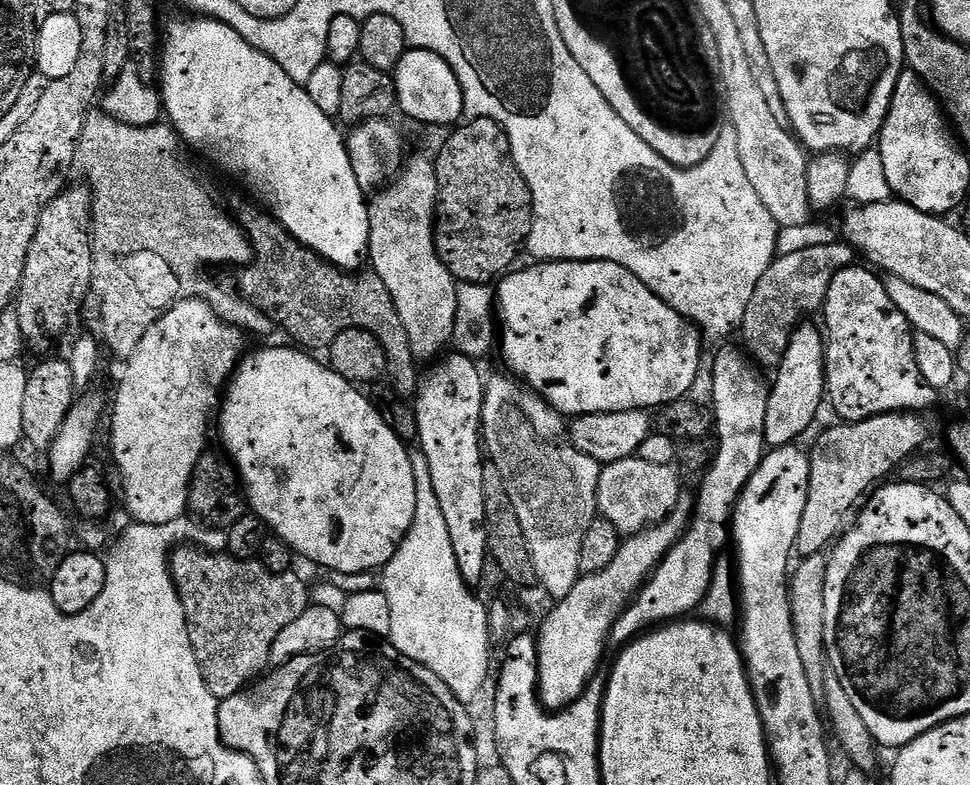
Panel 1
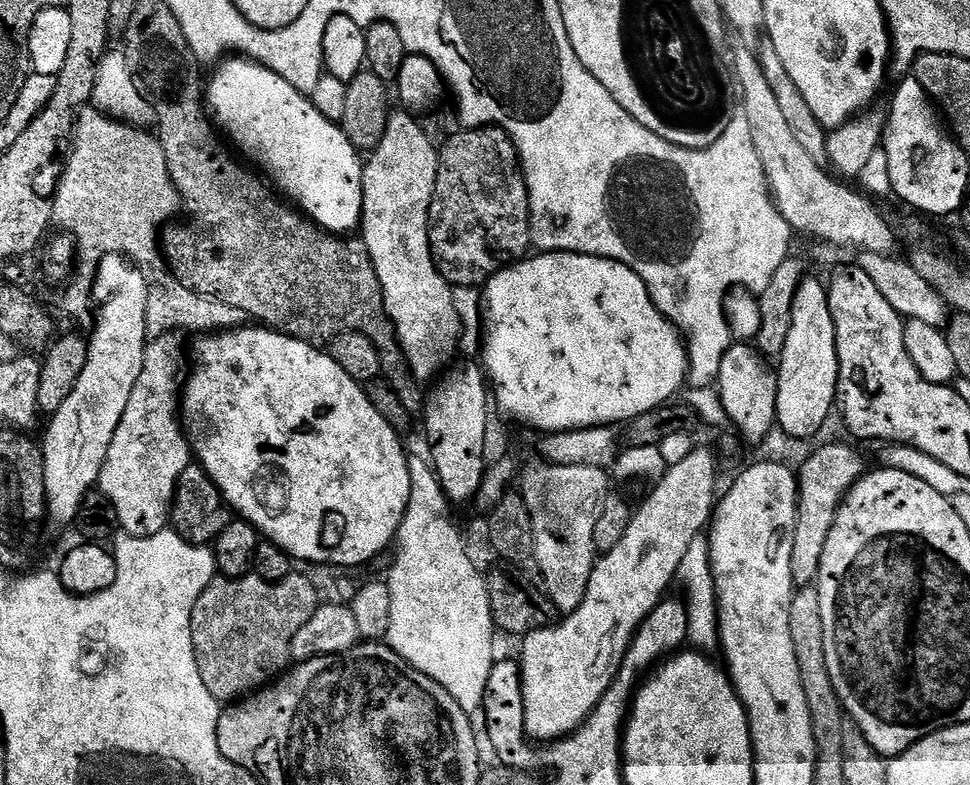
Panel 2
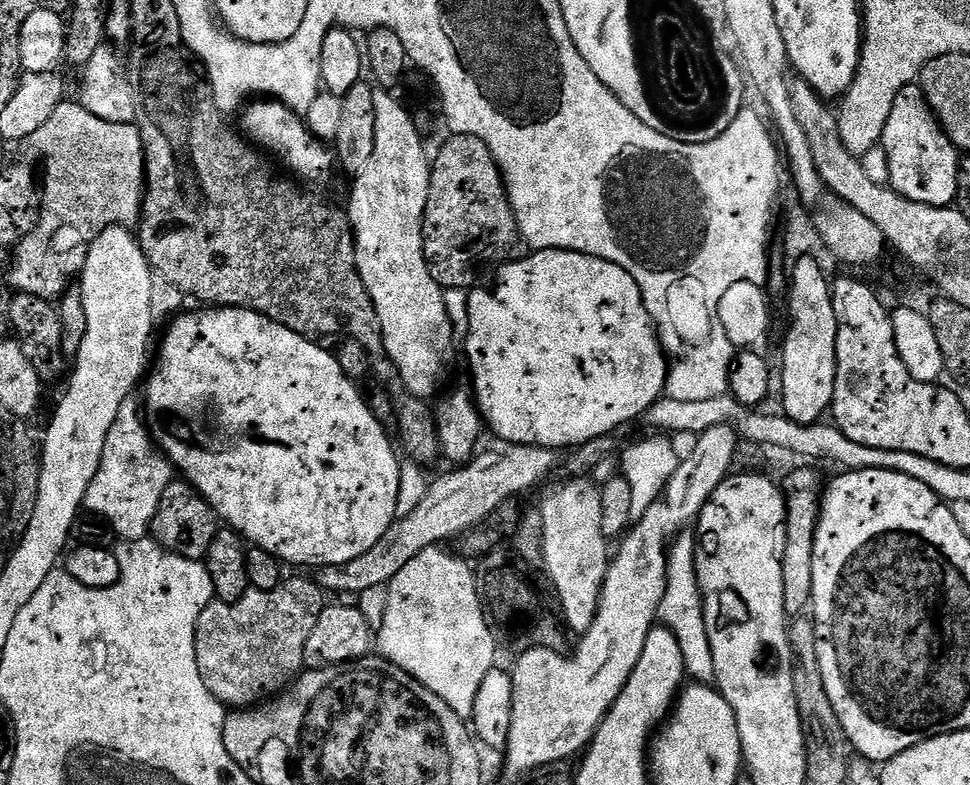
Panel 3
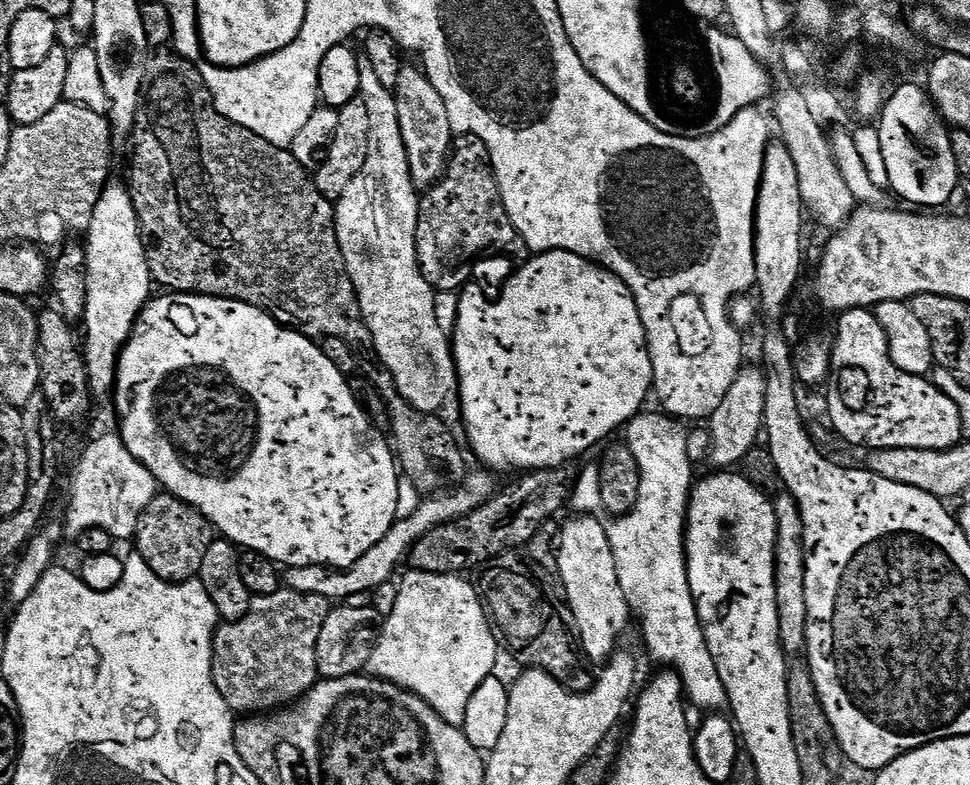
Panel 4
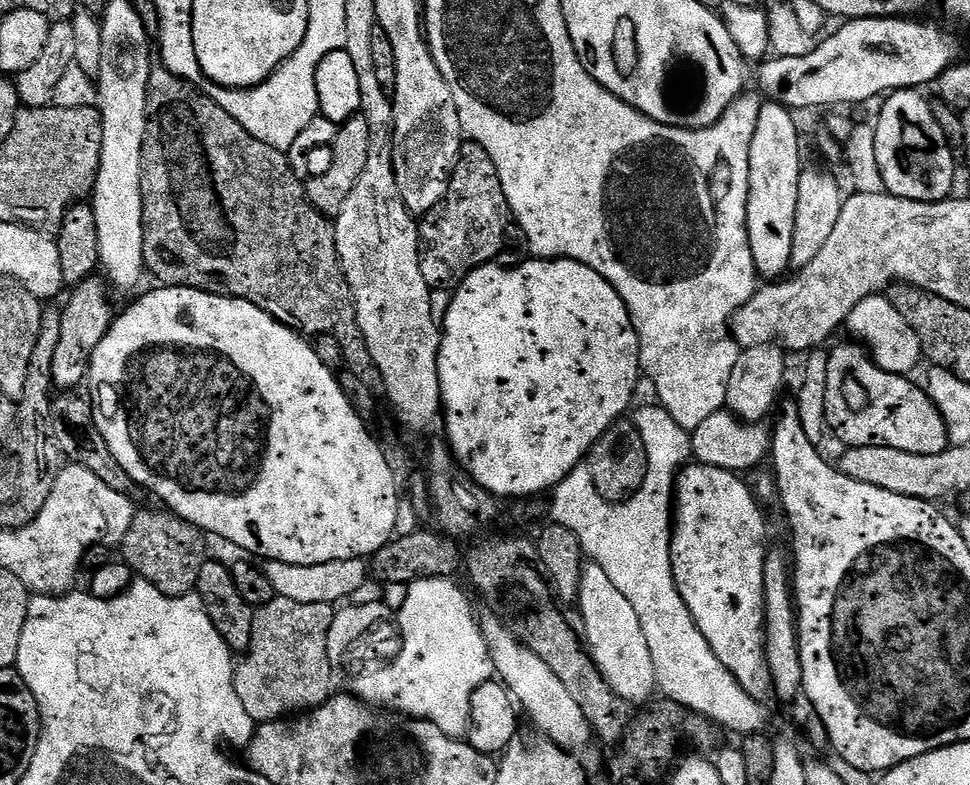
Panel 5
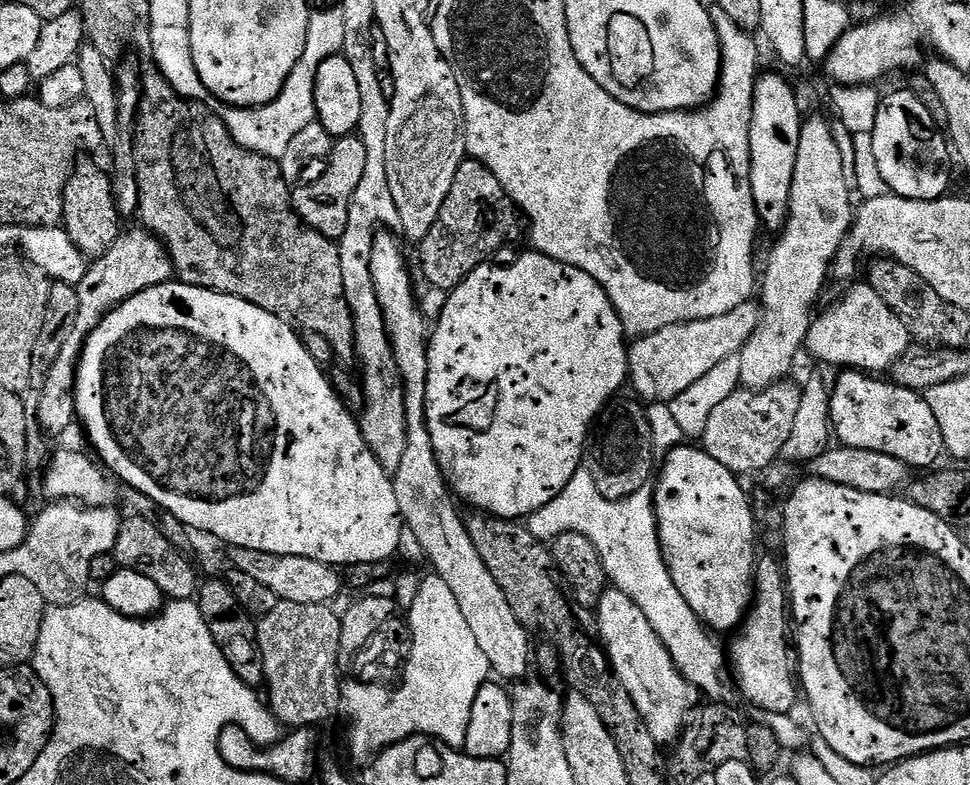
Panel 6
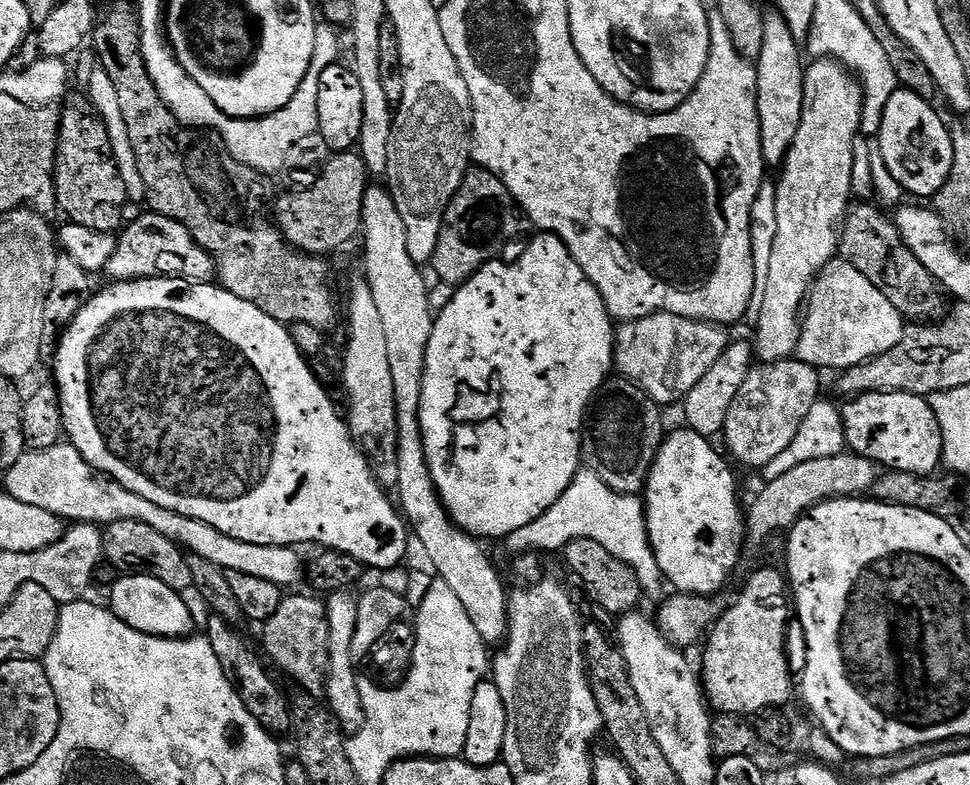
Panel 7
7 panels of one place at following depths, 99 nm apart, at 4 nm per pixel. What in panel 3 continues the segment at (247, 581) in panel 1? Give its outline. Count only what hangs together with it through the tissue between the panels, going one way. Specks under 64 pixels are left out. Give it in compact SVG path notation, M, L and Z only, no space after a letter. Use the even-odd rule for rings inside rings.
M288 578L269 592L249 587L248 593L233 604L213 599L206 610L202 610L196 627L198 674L202 674L206 690L210 690L213 698L232 710L247 710L279 696L305 671L306 642L314 626L318 626L318 618L326 607L324 596L325 589L315 579Z

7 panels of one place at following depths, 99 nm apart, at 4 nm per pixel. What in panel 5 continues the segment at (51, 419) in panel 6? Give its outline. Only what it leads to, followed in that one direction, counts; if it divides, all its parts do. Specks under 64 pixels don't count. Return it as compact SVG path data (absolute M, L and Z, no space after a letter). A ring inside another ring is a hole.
M99 275L83 280L71 289L72 297L68 305L63 305L60 321L62 322L62 338L58 338L58 350L54 350L54 370L52 382L60 390L76 390L88 378L88 366L94 358L94 350L98 350L98 342L106 338L114 319L112 300L108 297L110 288Z

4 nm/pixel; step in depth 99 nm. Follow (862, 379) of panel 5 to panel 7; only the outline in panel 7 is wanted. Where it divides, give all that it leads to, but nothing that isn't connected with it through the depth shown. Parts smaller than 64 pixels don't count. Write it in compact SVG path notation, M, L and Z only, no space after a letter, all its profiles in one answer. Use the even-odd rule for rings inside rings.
M868 392L864 396L851 397L845 404L848 405L842 408L844 442L855 455L872 461L884 470L919 476L933 475L941 467L944 458L942 430L938 426L938 418L934 418L931 403L925 397L905 392Z

